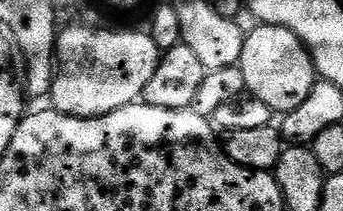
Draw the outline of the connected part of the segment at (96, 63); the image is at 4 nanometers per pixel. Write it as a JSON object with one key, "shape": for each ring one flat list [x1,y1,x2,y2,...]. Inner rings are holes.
{"shape":[[72,23,69,29,61,28,56,35,54,76,50,90,51,108,71,117,101,117,127,105,135,105,144,96,146,83,158,67,162,51,154,43,151,32,135,33,132,29,87,29]]}

